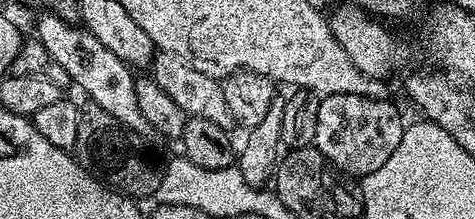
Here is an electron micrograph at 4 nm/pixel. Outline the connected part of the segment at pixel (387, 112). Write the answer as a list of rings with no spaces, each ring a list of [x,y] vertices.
[[[327,94],[319,104],[319,125],[315,131],[318,150],[342,174],[360,180],[366,174],[383,168],[395,153],[399,140],[403,140],[406,119],[401,119],[397,106],[388,97],[368,98],[350,94]]]

